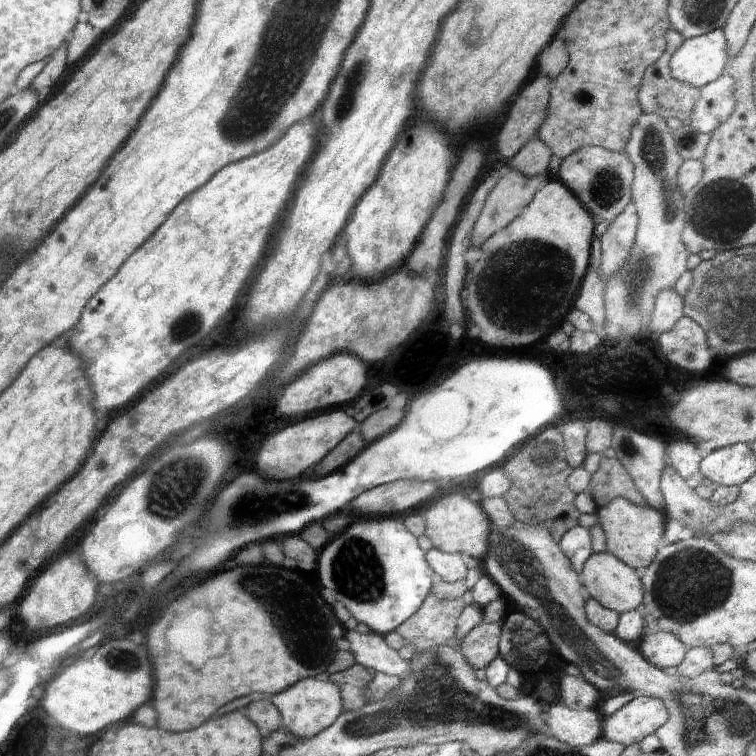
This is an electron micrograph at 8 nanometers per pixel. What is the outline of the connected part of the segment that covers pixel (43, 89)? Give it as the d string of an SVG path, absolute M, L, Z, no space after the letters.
M69 40L64 42L64 46L52 56L52 60L48 62L42 74L36 78L35 84L32 84L32 90L38 88L37 93L40 94L38 100L42 104L46 103L46 100L50 100L56 84L62 80L62 76L64 76L64 72L66 72L66 68L69 66L68 46Z

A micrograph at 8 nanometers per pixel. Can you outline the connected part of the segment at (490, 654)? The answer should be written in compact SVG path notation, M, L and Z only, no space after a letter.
M480 621L464 638L462 652L472 668L486 668L499 655L501 624Z

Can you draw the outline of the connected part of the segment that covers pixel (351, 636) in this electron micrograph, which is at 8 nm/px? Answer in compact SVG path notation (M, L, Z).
M348 629L344 640L356 663L366 668L374 668L376 672L404 676L410 670L408 660L400 658L400 654L386 641L386 638L372 630L362 634L356 629Z

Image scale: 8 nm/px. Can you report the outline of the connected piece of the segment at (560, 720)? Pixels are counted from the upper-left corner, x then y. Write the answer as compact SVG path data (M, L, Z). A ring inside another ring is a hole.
M563 702L552 705L547 712L549 734L575 747L588 746L602 738L602 722L596 710L576 710Z

